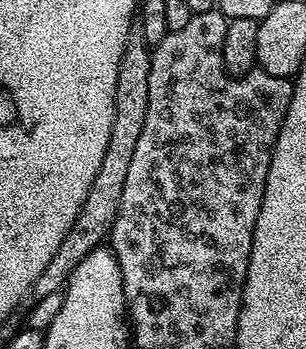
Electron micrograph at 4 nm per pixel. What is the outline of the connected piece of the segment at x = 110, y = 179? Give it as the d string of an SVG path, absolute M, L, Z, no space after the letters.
M131 31L128 42L124 46L124 54L120 58L120 74L116 74L116 98L114 99L114 117L112 118L112 134L108 134L108 150L104 150L104 158L100 161L100 170L96 170L96 178L92 181L92 190L88 190L88 198L84 198L84 206L80 206L80 214L76 214L76 222L72 222L72 230L64 234L64 242L60 242L56 254L49 260L48 266L36 278L30 296L34 300L44 298L47 294L59 294L70 281L72 270L92 254L92 250L103 247L107 243L112 226L116 222L116 214L120 210L120 194L124 194L124 182L128 179L128 169L132 163L132 154L136 150L136 142L144 130L144 118L148 118L148 74L150 73L150 53L141 31Z

